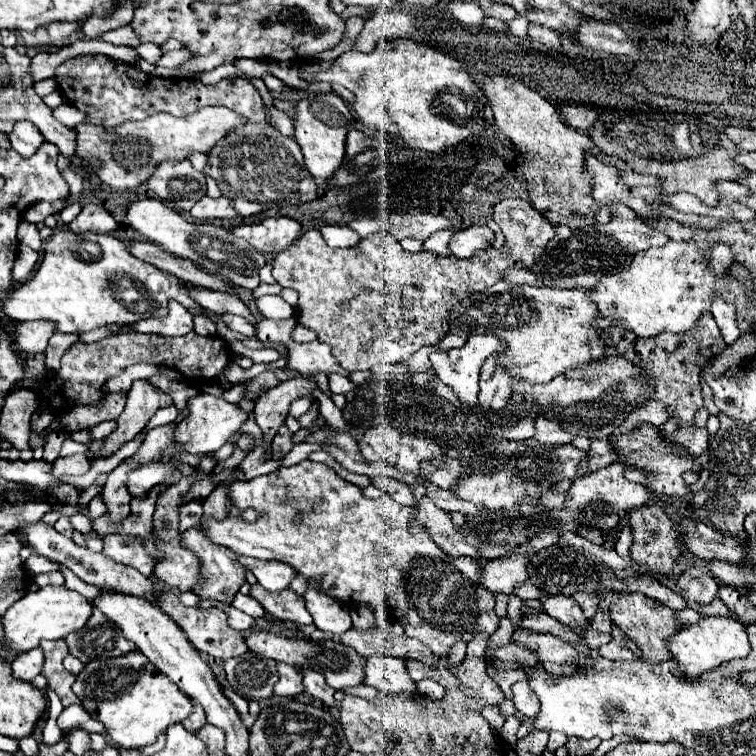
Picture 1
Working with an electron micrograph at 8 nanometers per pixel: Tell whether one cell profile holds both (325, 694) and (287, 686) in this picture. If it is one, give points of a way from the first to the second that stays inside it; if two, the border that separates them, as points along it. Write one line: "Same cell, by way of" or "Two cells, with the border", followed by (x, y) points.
Two cells, with the border (296, 667), (296, 669), (300, 671), (300, 673), (302, 674), (302, 685), (304, 686), (304, 691)

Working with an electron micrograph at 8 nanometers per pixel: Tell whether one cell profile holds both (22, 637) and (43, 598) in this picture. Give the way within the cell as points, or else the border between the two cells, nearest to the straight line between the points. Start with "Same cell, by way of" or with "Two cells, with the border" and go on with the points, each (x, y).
Same cell, by way of (27, 618)

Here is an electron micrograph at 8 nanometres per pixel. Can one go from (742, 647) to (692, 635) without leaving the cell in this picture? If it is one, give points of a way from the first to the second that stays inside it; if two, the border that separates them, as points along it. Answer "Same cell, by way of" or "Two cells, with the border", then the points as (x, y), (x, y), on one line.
Same cell, by way of (693, 645)

